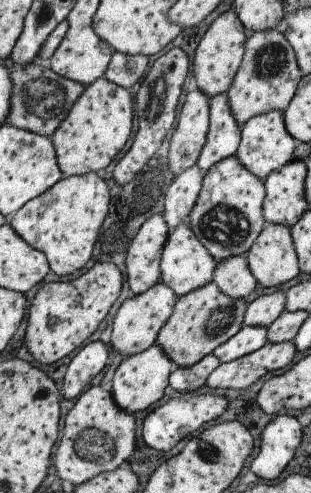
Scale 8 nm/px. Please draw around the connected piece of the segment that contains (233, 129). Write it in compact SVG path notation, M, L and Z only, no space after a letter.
M227 93L209 99L209 131L197 167L205 174L217 162L235 156L241 141L240 125L231 113Z

